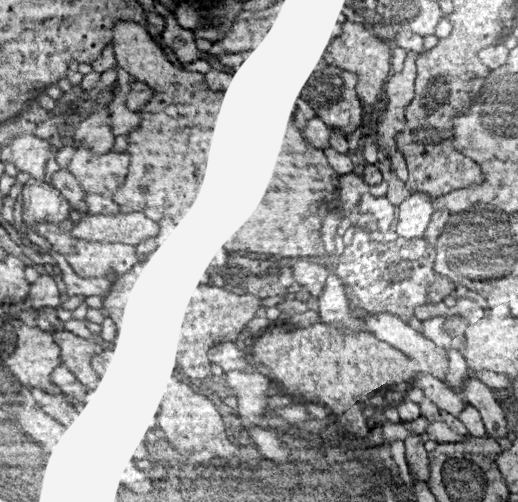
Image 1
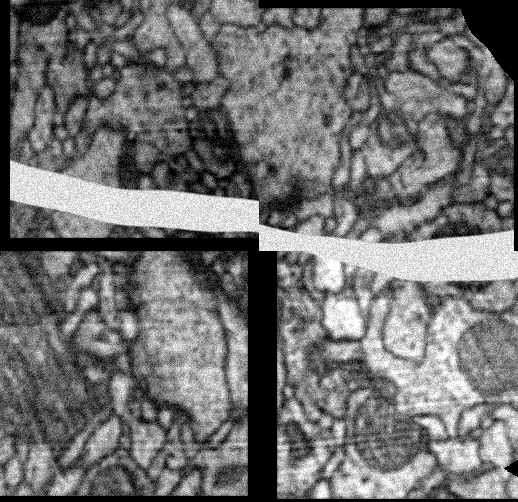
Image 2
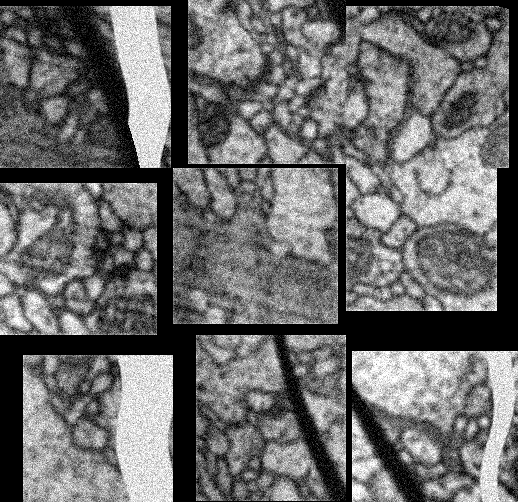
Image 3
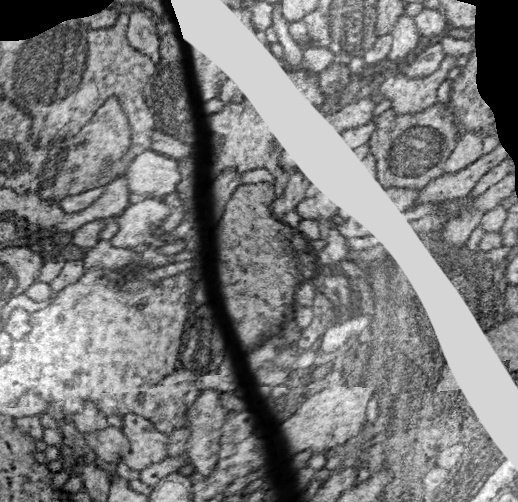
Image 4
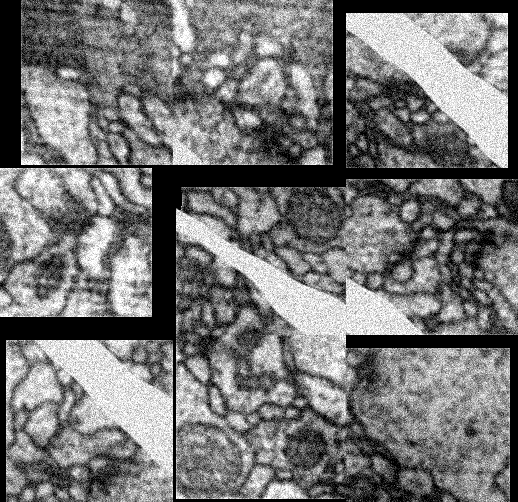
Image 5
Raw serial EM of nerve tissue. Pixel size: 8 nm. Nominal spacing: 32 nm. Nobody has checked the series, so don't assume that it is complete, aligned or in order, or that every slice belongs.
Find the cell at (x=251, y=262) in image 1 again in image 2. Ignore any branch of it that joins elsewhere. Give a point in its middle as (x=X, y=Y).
(x=212, y=142)

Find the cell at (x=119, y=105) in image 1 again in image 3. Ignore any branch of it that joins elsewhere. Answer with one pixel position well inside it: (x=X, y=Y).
(x=325, y=411)

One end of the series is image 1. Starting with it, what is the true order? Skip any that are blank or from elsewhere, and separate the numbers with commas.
1, 4, 2, 5, 3

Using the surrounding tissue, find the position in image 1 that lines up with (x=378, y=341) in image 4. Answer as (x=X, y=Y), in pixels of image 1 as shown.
(x=302, y=470)

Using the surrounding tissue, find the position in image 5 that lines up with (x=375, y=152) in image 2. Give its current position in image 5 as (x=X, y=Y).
(x=353, y=467)

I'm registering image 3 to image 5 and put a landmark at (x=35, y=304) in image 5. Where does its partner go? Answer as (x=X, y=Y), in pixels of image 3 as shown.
(x=483, y=85)

